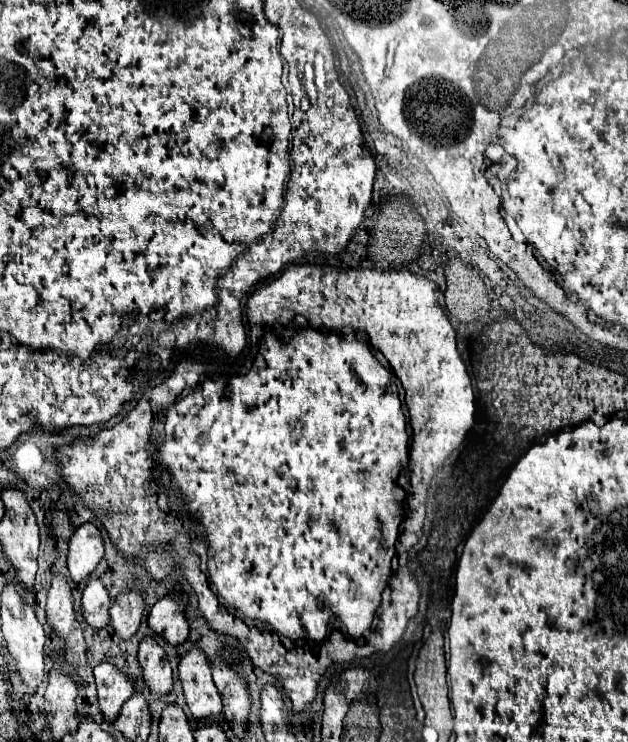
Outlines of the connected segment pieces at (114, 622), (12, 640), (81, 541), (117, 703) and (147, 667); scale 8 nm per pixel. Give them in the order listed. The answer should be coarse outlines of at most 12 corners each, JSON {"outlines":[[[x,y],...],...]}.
{"outlines":[[[133,586],[115,598],[111,626],[131,638],[143,620],[145,598]],[[15,584],[1,594],[3,636],[29,686],[43,680],[45,632]],[[83,524],[69,542],[69,574],[89,576],[105,554],[101,532]],[[115,664],[95,666],[99,708],[115,720],[135,680]],[[151,636],[139,644],[145,682],[157,696],[171,690],[171,666]]]}

